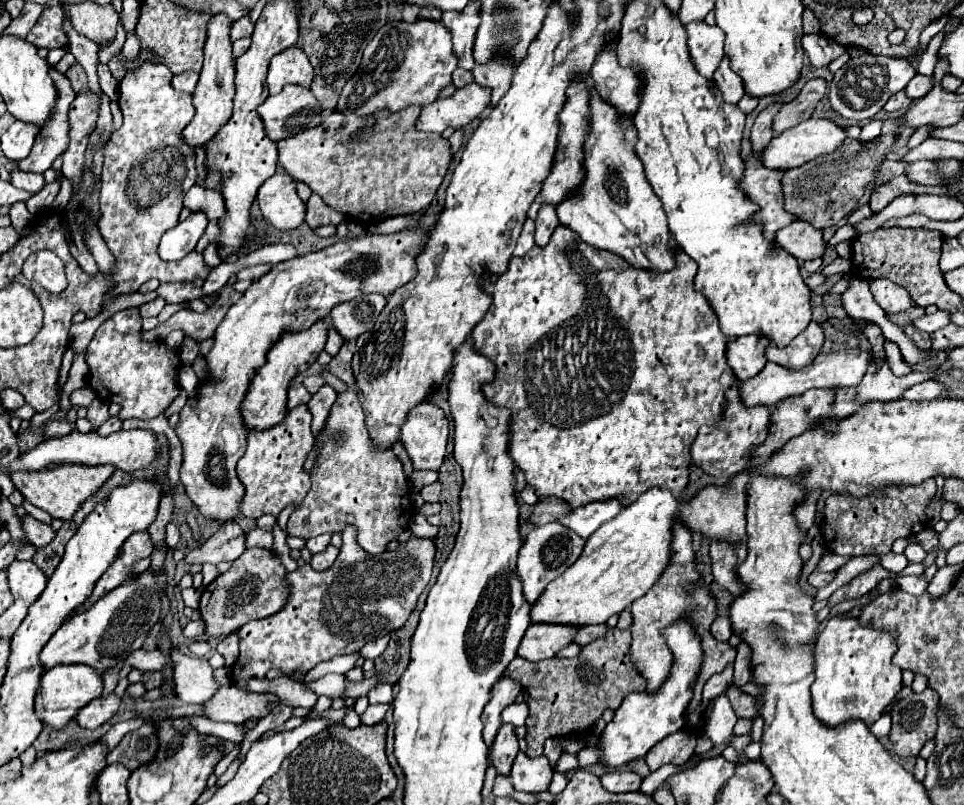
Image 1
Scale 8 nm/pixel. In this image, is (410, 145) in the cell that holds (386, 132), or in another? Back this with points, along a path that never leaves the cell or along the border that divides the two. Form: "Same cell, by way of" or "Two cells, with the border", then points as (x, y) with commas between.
Same cell, by way of (395, 141)

